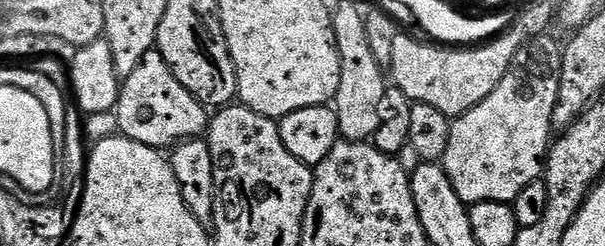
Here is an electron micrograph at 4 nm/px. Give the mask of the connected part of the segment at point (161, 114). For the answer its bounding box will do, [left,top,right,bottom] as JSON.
[118,49,209,148]

